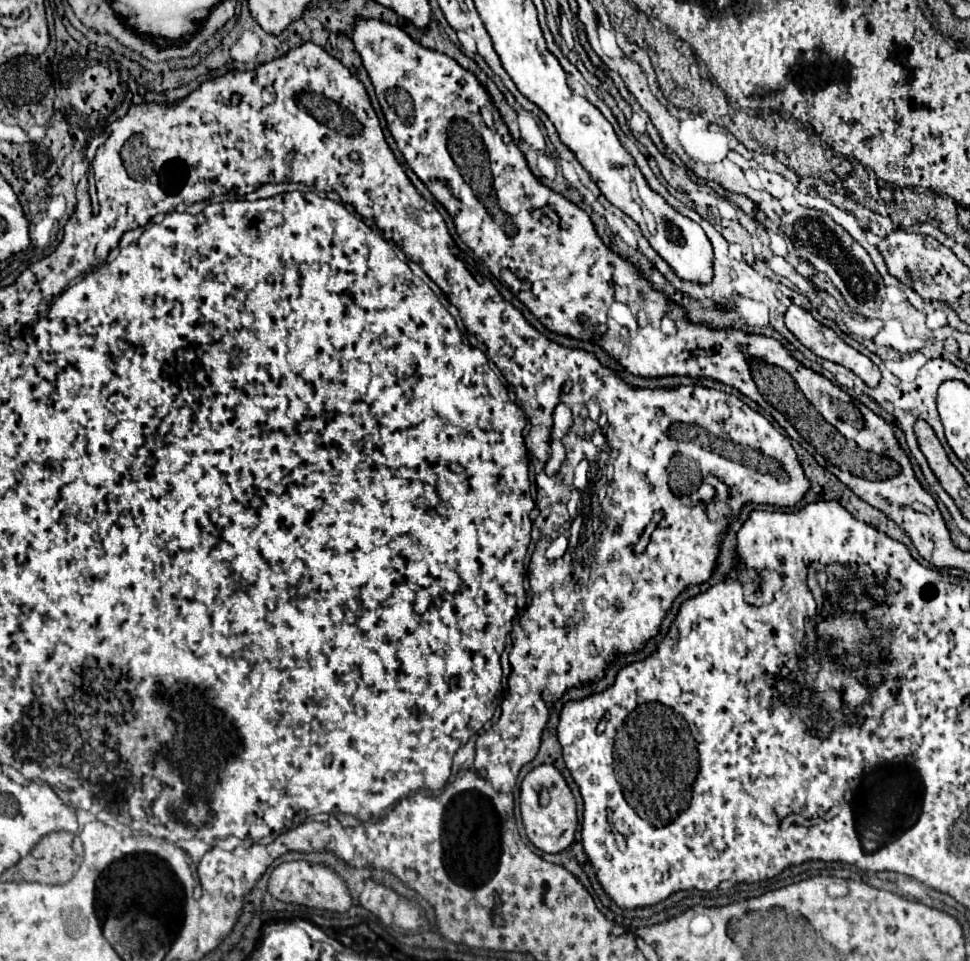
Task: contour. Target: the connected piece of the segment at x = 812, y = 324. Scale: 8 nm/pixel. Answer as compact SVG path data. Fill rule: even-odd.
M790 306L786 310L786 314L784 314L784 322L786 322L786 328L800 340L800 344L806 346L808 350L812 350L816 356L826 358L826 360L832 360L836 364L842 364L844 368L848 368L856 376L860 376L864 380L864 384L870 386L870 388L876 388L878 386L878 382L880 382L880 370L878 370L878 366L870 358L866 358L864 354L860 354L858 350L854 350L852 346L848 346L844 340L840 340L834 330L830 330L830 328L822 326L820 322L816 322L804 308Z

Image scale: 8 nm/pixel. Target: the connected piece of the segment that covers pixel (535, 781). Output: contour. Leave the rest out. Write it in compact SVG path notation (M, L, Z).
M542 764L528 772L520 786L520 812L526 836L538 850L558 854L574 842L574 832L578 828L576 802L564 776L552 764Z

